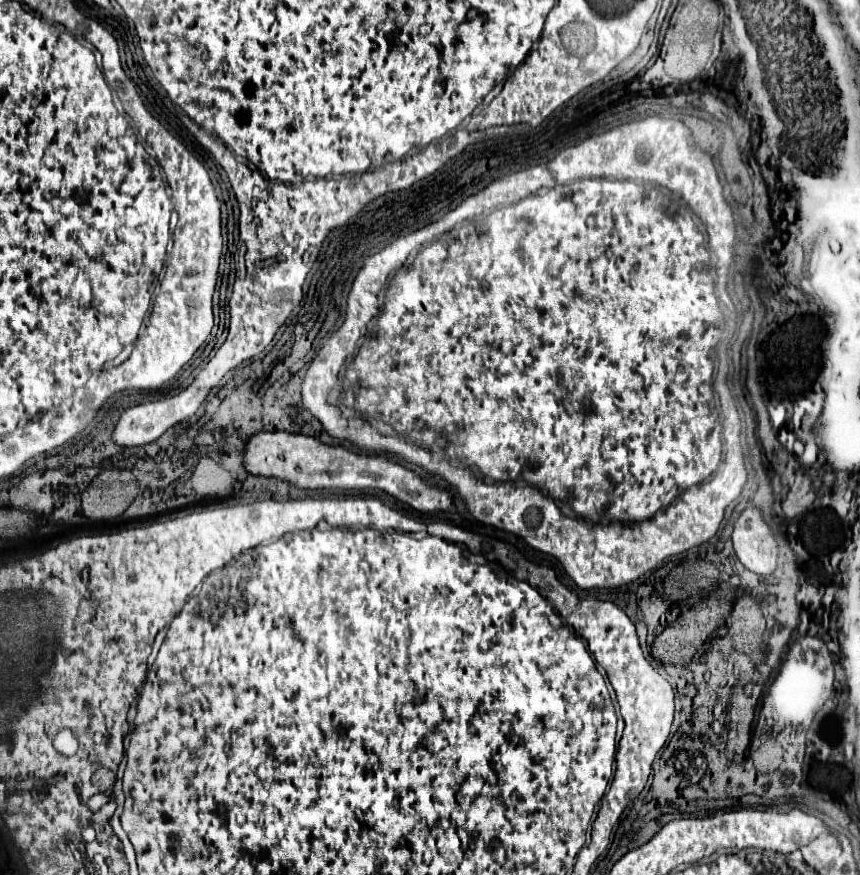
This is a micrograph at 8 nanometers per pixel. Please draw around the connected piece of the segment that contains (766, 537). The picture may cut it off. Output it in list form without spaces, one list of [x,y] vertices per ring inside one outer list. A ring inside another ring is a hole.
[[[746,508],[734,522],[734,552],[738,560],[754,574],[768,576],[776,568],[778,544],[762,520],[758,508]]]

